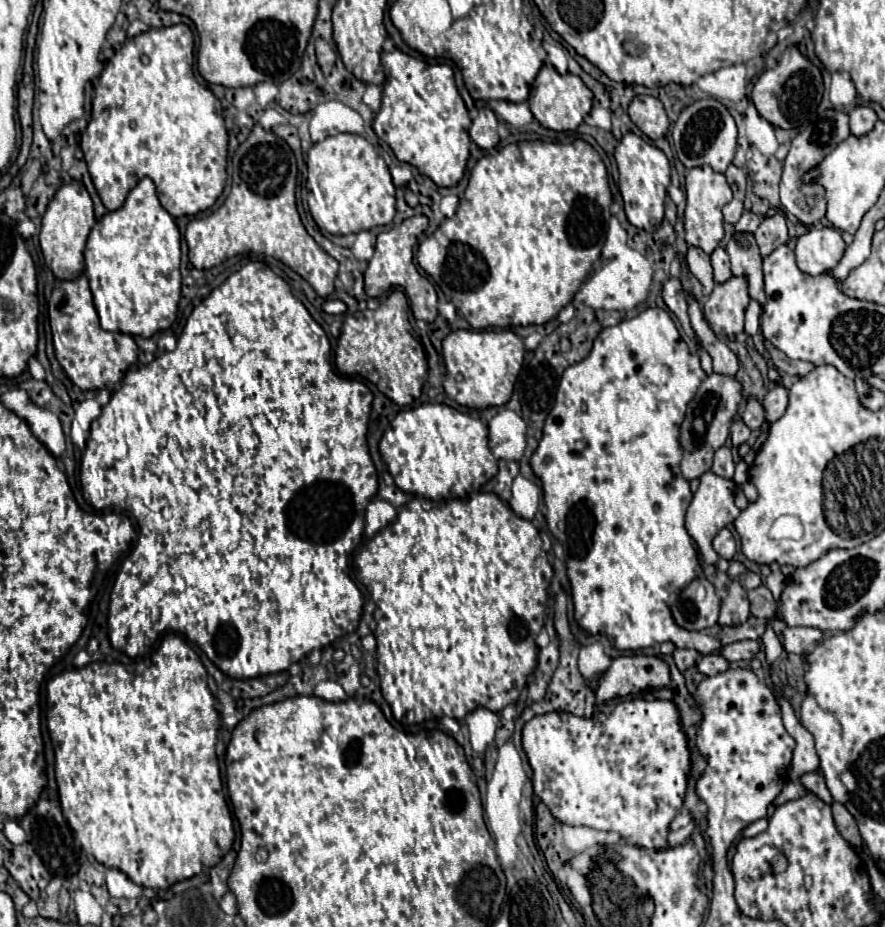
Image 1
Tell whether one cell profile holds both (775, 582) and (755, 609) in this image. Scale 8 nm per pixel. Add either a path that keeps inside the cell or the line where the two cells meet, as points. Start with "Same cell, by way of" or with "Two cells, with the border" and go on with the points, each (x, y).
Two cells, with the border (764, 583), (766, 584), (766, 587), (770, 589), (772, 595), (774, 596), (774, 599), (777, 602)

